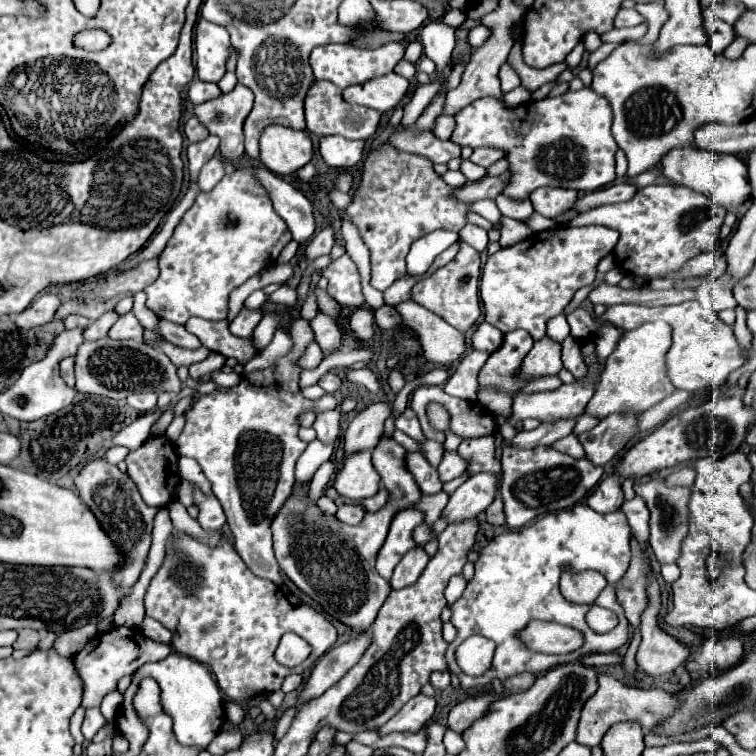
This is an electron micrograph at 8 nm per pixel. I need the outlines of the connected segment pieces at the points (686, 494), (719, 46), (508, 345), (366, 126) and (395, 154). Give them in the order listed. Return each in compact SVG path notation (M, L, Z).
M650 478L646 482L634 484L636 496L644 498L648 510L650 510L650 548L656 554L656 560L660 564L676 562L682 554L682 542L688 536L688 502L692 496L690 488L684 486L668 486L666 478Z
M706 8L704 10L704 26L706 26L706 32L710 36L710 48L714 50L714 54L722 54L724 48L734 40L734 28L726 22L722 22L720 18L714 16L712 8Z
M524 330L508 332L508 334L504 334L502 346L500 346L496 352L490 354L488 362L486 362L484 368L480 370L478 382L480 382L482 390L478 392L478 400L480 400L480 404L484 404L490 412L498 412L498 414L504 414L506 418L510 418L510 416L508 416L508 404L510 404L512 400L510 400L510 396L508 396L506 392L520 392L520 390L522 390L522 392L540 392L540 390L554 390L554 388L560 386L558 376L538 378L538 380L528 380L528 382L524 382L524 380L520 380L520 378L514 378L516 372L518 372L518 368L520 368L520 364L522 364L522 360L524 360L524 356L526 356L528 350L532 348L532 344L534 344L534 340L532 340L532 336L528 336L528 332L524 332Z
M314 82L304 96L304 112L306 112L306 130L316 136L340 134L348 140L366 140L378 128L382 112L358 104L348 104L342 98L342 90L332 82Z
M382 144L370 152L364 164L362 186L356 192L348 214L358 226L360 236L364 238L370 250L370 284L376 290L384 292L394 280L406 274L404 258L414 240L436 228L458 232L465 226L468 210L478 212L492 224L500 224L502 214L496 208L494 200L480 200L472 204L472 208L464 208L462 204L456 204L456 200L448 200L448 192L452 192L452 188L434 172L430 160L422 160L408 152L400 152L390 144Z

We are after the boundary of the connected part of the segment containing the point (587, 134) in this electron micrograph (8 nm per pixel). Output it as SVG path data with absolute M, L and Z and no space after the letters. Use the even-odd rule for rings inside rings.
M592 88L582 90L568 90L554 98L544 98L536 102L526 102L520 106L508 106L502 98L480 98L462 108L454 114L456 130L452 134L452 142L458 146L470 146L470 148L496 148L506 154L506 160L510 164L510 180L504 188L504 196L512 200L526 200L536 188L540 186L554 186L554 188L572 188L572 190L584 190L592 192L602 186L608 186L614 182L614 154L618 150L616 142L612 140L610 126L612 126L612 106L608 104L608 98L602 94L596 94Z

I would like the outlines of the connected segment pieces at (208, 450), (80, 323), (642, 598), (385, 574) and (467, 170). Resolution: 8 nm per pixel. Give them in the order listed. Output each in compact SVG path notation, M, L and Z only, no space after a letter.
M304 318L292 322L288 334L294 348L288 356L276 360L272 368L244 376L236 388L198 396L186 412L184 432L174 442L176 452L194 458L210 480L212 492L228 516L234 548L244 564L256 576L272 580L274 584L282 584L282 578L272 550L270 526L292 492L294 464L308 446L298 438L300 426L296 416L304 410L320 412L340 408L334 396L322 396L318 402L302 398L298 388L300 368L294 362L314 340L314 334Z
M72 314L72 316L68 316L66 320L64 320L64 324L66 324L66 328L68 330L74 330L74 328L88 328L90 326L90 320L88 318L84 318L84 316L78 316L78 314Z
M632 544L632 562L630 568L616 586L618 590L618 602L626 612L628 622L632 624L634 630L640 628L640 614L646 608L646 570L648 570L648 560L640 556L640 548Z
M400 510L390 524L388 538L384 546L380 548L376 558L376 570L382 578L390 580L392 570L402 560L402 556L416 548L416 542L412 538L412 532L416 526L424 524L424 512L420 510Z
M462 160L462 164L460 164L460 172L468 178L468 182L474 182L474 180L480 180L482 176L484 176L484 168L482 166L476 166L474 162L470 162L470 160Z

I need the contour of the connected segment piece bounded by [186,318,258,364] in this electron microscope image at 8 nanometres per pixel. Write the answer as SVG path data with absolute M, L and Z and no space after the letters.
M192 318L186 322L186 330L198 336L208 350L218 352L226 358L236 358L238 364L250 362L258 354L252 338L238 338L228 330L228 326L228 320L210 322L204 318Z

